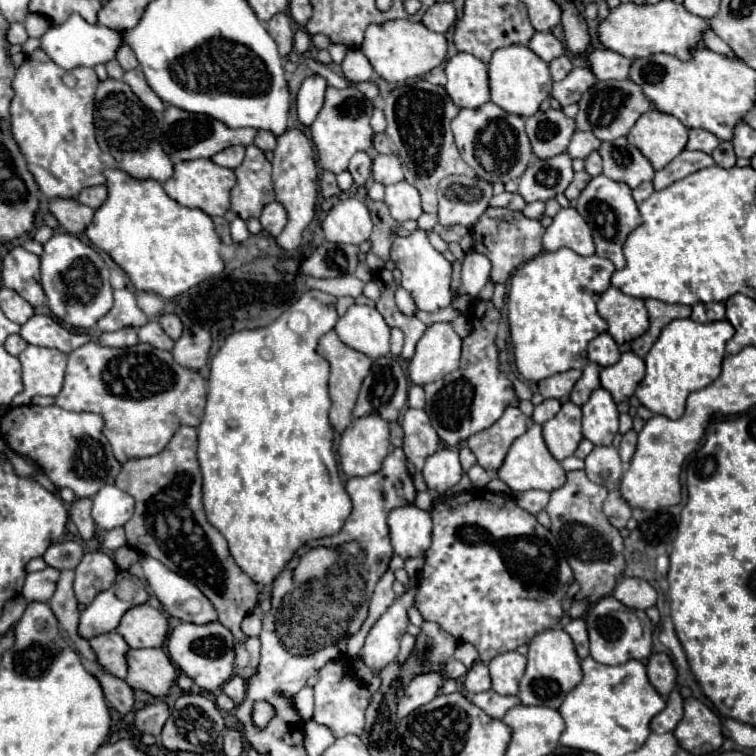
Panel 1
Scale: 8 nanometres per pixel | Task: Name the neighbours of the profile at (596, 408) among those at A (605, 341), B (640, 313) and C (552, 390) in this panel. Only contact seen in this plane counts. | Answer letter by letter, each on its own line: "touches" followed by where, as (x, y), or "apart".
A: apart
B: apart
C: apart

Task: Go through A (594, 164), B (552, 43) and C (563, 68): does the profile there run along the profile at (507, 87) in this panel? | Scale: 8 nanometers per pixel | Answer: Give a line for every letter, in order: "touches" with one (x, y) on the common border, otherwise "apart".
A: apart
B: touches (537, 55)
C: touches (550, 73)

